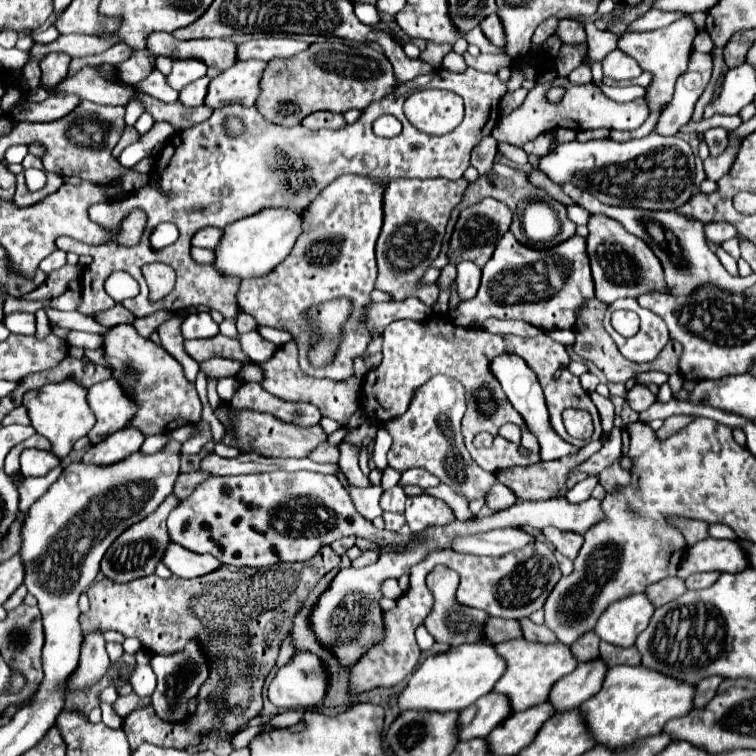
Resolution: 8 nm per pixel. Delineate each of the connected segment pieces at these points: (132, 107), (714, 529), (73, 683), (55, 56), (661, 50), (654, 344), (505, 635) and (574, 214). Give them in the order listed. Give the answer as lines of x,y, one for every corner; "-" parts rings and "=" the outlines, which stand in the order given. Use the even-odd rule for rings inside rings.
131,100
125,107
125,124
134,126
138,118
145,112
143,104
139,100
=
709,525
709,535
715,537
715,539
731,539
731,541
737,541
737,535
727,527
727,525
=
93,631
85,635
83,647
81,647
81,661
77,671
69,679
69,691
81,689
87,685
97,683
109,667
109,657
105,651
105,639
101,631
=
55,51
47,53
47,55
41,59
41,63
39,63
41,73
43,73
41,83
43,83
45,87
57,85
57,83
67,75
69,61
71,61
71,57
69,57
67,53
55,53
=
683,17
663,29
657,29
657,31
647,31
647,33
625,33
621,39
619,39
619,49
625,51
627,55
631,55
641,67
643,71
649,71
653,75
649,87
647,87
647,93
645,93
645,101
649,105
649,119
635,131
611,131
611,139
613,141
629,141
629,139
639,139
639,137
645,137
649,135
655,125
657,125
657,117
659,117
659,111
661,111
661,105
669,103
669,99
673,97
673,91
675,91
675,81
677,77
687,69
687,63
689,63
689,55
693,51
693,37
697,35
697,27
693,25
693,21
689,17
=
633,298
618,299
610,304
604,316
603,326
611,335
622,355
631,361
641,361
641,363
653,361
669,341
669,331
665,327
665,322
653,312
639,307
639,303
-
617,308
627,308
629,311
635,311
641,317
641,329
637,335
626,338
620,336
612,328
611,314
=
489,617
489,623
485,625
485,639
487,641
501,643
505,639
515,639
515,637
521,637
521,627
517,621
=
567,207
567,213
569,213
569,219
577,225
587,225
587,221
591,217
591,213
585,211
583,207

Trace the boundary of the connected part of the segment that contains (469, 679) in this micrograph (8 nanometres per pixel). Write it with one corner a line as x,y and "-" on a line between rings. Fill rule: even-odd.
463,643
455,651
429,655
411,675
409,685
399,695
399,709
429,709
429,711
461,711
479,697
493,691
497,679
505,673
505,659
497,655
493,643

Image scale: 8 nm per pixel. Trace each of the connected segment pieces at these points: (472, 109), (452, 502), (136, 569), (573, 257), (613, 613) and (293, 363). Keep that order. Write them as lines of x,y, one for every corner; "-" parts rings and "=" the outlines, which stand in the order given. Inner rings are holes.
531,53
511,65
509,81
501,81
493,73
481,73
477,69
467,67
463,73
451,73
447,69
437,69
435,73
421,75
409,83
403,83
387,95
385,99
373,101
367,109
361,111
361,117
345,125
341,129
307,129
303,125
297,127
281,127
267,123
263,115
259,115
257,107
229,105
213,111
213,115
195,127
189,127
177,133
167,147
157,157
157,167
161,173
161,189
143,187
123,199
121,203
97,203
89,207
89,217
93,223
101,225
107,231
116,232
120,222
131,212
131,209
141,209
147,213
149,223
143,231
141,241
135,247
125,247
119,243
105,243
103,247
89,247
73,237
59,237
55,245
63,251
73,251
79,255
91,255
93,263
87,267
81,285
81,303
79,313
93,317
99,311
107,311
115,307
115,301
105,293
103,283
113,271
127,271
141,287
141,293
135,299
121,301
125,309
129,309
135,317
145,317
155,311
183,311
193,305
207,305
210,309
219,311
225,319
237,317
238,307
236,296
239,291
239,279
225,279
225,275
217,275
212,264
198,264
191,259
191,237
203,227
225,227
237,219
255,215
265,207
307,207
335,177
347,173
369,175
377,179
397,179
397,177
445,177
449,181
461,179
465,169
471,165
469,157
473,147
481,141
483,135
489,135
491,123
497,119
497,107
503,95
515,91
525,81
525,69
543,67
546,58
544,54
-
419,89
461,89
461,99
465,103
465,119
463,123
451,131
449,135
431,137
415,127
403,115
405,99
-
229,115
237,115
247,121
247,131
241,137
227,137
223,131
223,119
-
381,115
395,115
403,123
403,131
397,137
385,139
375,137
371,125
-
171,221
179,229
179,239
155,251
149,247
149,235
155,225
-
147,263
165,263
175,269
177,283
175,289
157,303
149,301
147,283
143,281
141,267
=
441,483
439,487
429,487
429,489
419,489
419,487
413,487
411,489
413,493
411,495
419,495
419,493
429,493
429,495
433,495
433,497
439,497
439,499
443,499
453,511
455,511
455,517
459,519
459,521
469,521
469,519
473,519
473,513
469,511
469,501
461,495
461,493
457,493
457,491
453,491
449,485
445,485
445,483
=
169,495
159,507
157,511
153,511
153,515
149,515
145,521
135,523
133,527
129,527
129,531
125,531
105,553
103,561
101,561
101,573
117,583
127,583
139,577
147,577
155,573
157,563
161,563
161,555
165,555
165,547
171,543
169,539
169,531
165,527
165,521
169,517
169,513
173,511
173,507
177,507
177,495
=
507,231
501,241
495,247
493,257
485,263
483,267
483,279
481,287
475,299
459,303
455,311
451,311
451,319
455,325
461,327
481,327
485,319
489,317
499,317
499,319
523,319
543,331
547,329
573,329
575,325
575,311
583,305
585,299
595,297
593,291
593,277
591,277
591,267
589,267
589,257
585,251
585,237
573,235
571,239
563,241
557,247
545,249
545,251
535,251
525,245
521,245
511,231
=
645,593
629,595
617,603
611,603
597,621
597,635
613,645
631,647
637,635
649,625
653,617
653,603
647,599
=
293,341
277,347
275,355
265,361
265,363
255,363
261,367
263,371
263,381
261,381
261,387
265,391
269,391
271,395
279,397
279,399
285,399
285,401
305,401
305,403
313,403
315,407
319,407
321,415
323,417
329,417
329,419
335,419
339,421
341,425
347,425
349,417
357,411
359,407
359,387
361,387
361,381
353,375
341,383
333,381
333,379
317,379
317,377
311,377
311,375
305,375
299,367
299,359
297,359
297,345

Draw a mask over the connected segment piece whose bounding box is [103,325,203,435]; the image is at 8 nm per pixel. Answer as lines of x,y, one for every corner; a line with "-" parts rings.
117,325
109,329
105,337
105,359
113,371
113,377
123,385
123,389
133,395
139,403
139,411
131,421
133,427
139,427
145,435
169,433
187,421
195,423
201,419
201,399
195,391
195,383
187,381
183,367
167,351
155,345
151,339
141,337
131,325

